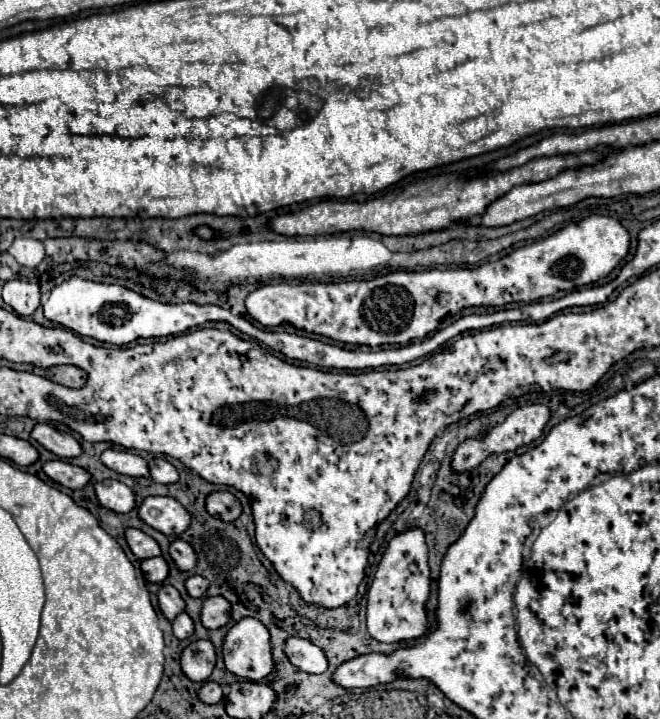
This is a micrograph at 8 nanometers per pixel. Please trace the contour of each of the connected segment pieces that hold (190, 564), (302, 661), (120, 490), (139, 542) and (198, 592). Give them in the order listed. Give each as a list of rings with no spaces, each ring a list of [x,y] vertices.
[[[176,539],[170,545],[170,557],[174,559],[174,563],[178,565],[180,571],[192,571],[196,567],[196,563],[198,563],[196,551],[182,539]]]
[[[290,637],[286,641],[286,655],[294,667],[306,673],[324,673],[328,669],[326,653],[314,645],[310,639]]]
[[[106,479],[94,485],[96,497],[102,507],[114,511],[114,513],[130,513],[136,507],[136,495],[134,491],[116,479]]]
[[[126,529],[126,541],[128,541],[132,553],[140,559],[160,555],[160,545],[140,529]]]
[[[192,575],[188,577],[186,581],[186,591],[190,597],[206,597],[206,591],[208,591],[208,579],[200,577],[200,575]]]

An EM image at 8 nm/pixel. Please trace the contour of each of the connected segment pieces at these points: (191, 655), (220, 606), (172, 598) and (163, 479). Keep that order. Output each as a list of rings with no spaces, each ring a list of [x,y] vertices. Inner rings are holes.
[[[192,641],[182,651],[182,671],[192,681],[204,681],[210,677],[216,665],[214,645],[210,641]]]
[[[206,597],[202,607],[202,625],[206,629],[220,629],[230,623],[232,605],[224,597]]]
[[[162,585],[162,587],[160,587],[158,605],[160,605],[160,611],[164,613],[164,617],[166,617],[168,621],[172,621],[178,613],[182,613],[182,611],[186,609],[184,599],[180,597],[178,589],[172,587],[172,585]]]
[[[152,459],[150,461],[150,477],[156,481],[156,483],[162,483],[162,485],[170,485],[170,483],[176,483],[178,481],[178,471],[172,463],[168,463],[166,459]]]

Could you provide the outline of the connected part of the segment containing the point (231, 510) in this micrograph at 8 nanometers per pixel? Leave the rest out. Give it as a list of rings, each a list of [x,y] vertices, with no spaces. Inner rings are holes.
[[[216,491],[216,493],[208,495],[206,509],[210,515],[220,517],[222,521],[236,521],[242,513],[240,501],[230,491]]]

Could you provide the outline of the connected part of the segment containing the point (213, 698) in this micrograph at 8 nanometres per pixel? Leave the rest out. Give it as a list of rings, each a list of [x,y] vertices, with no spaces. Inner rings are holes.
[[[208,681],[202,685],[202,689],[198,691],[198,697],[204,701],[204,703],[220,703],[224,699],[224,693],[222,693],[222,687],[214,681]]]

